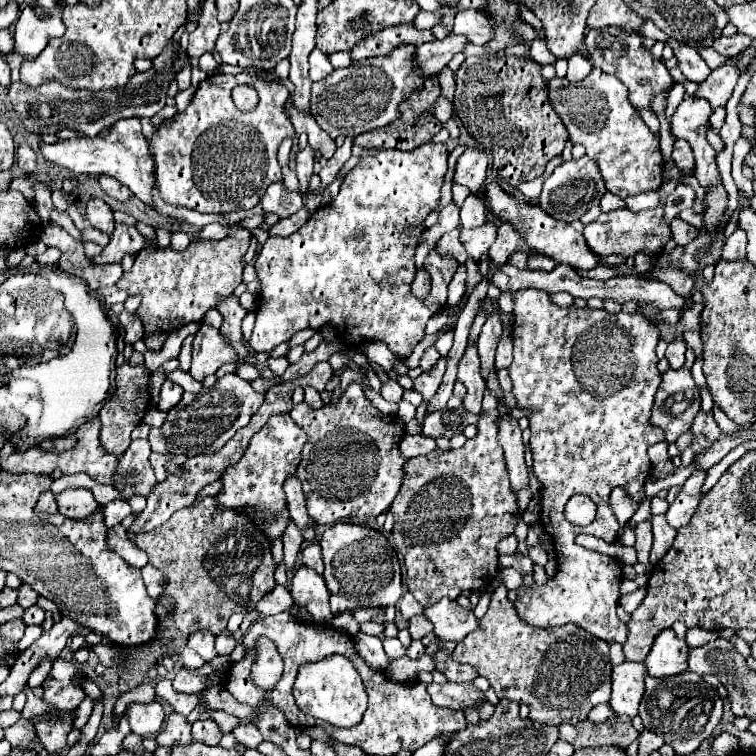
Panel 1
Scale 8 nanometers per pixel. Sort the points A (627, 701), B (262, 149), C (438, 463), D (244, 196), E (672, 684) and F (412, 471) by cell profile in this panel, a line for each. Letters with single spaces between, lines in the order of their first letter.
A
B D
C F
E

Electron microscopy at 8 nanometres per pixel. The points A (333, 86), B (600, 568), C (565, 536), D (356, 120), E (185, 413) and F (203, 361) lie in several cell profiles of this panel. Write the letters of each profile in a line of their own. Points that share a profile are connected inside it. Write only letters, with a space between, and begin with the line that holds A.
A D
B C
E
F

